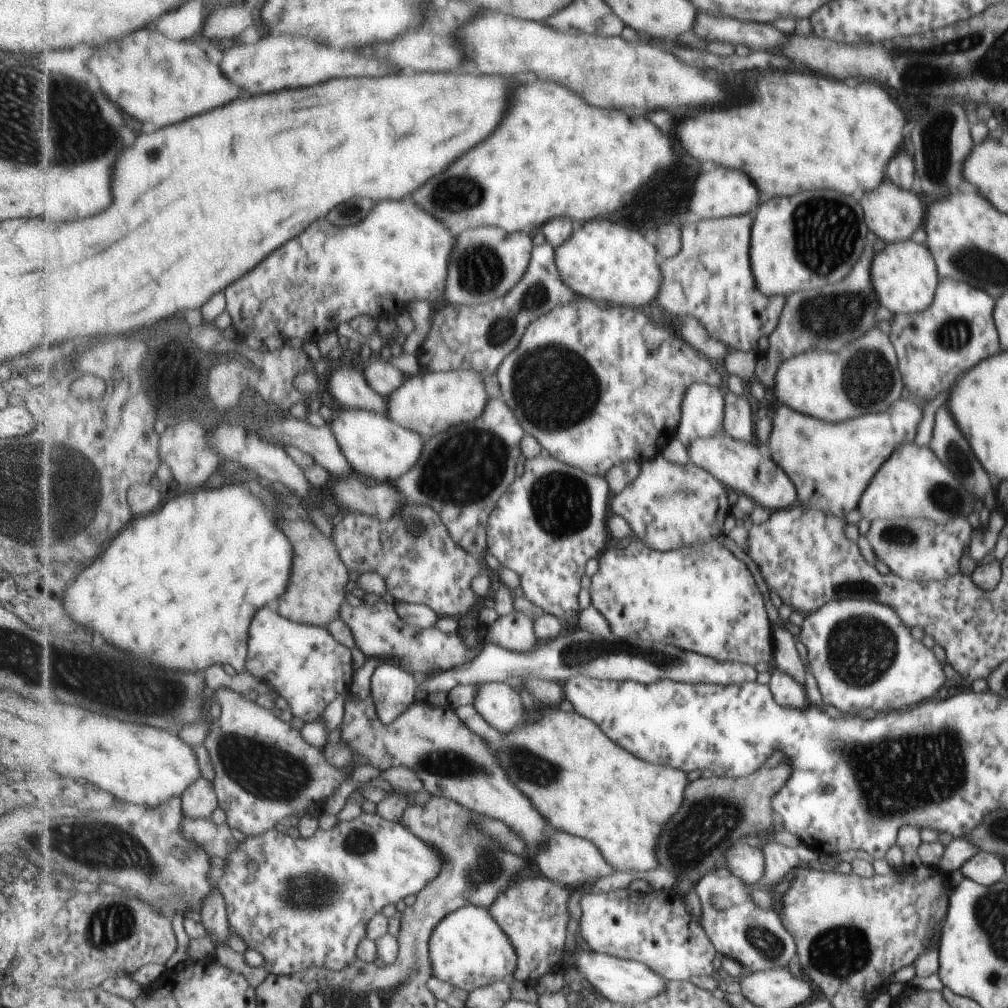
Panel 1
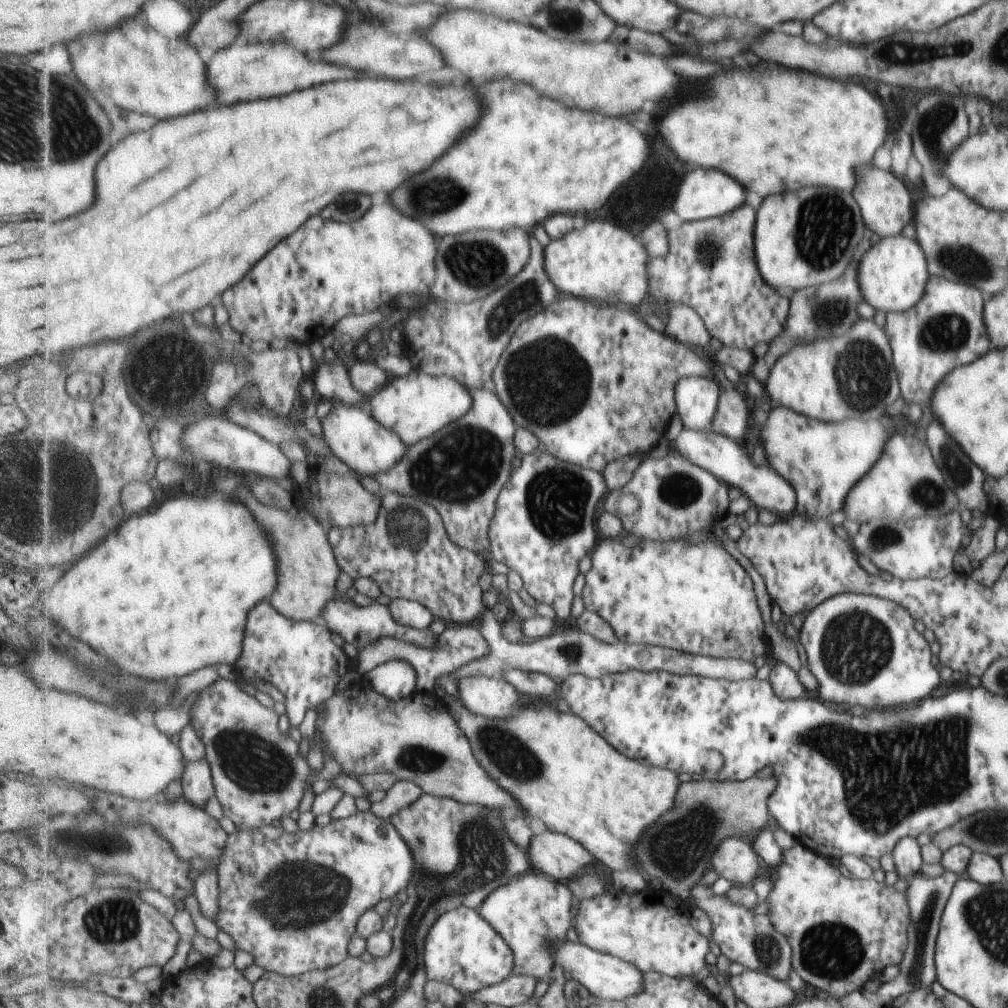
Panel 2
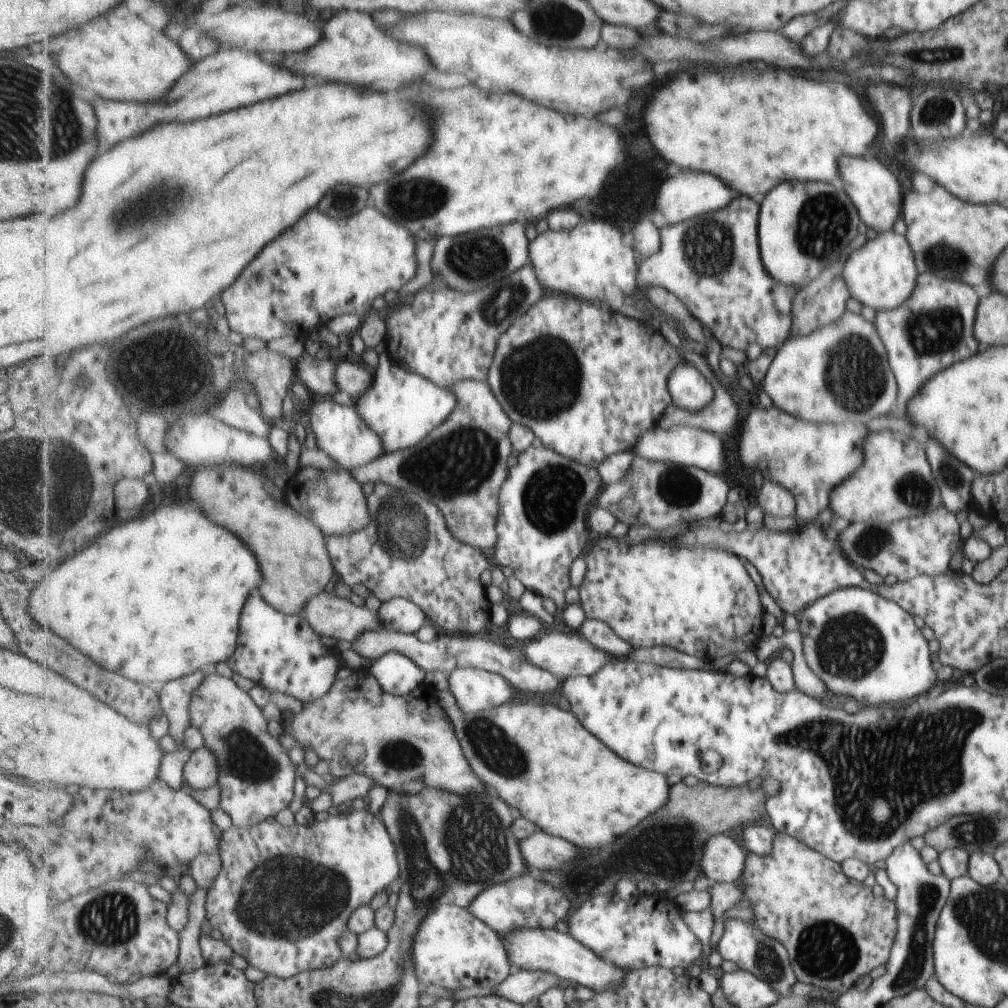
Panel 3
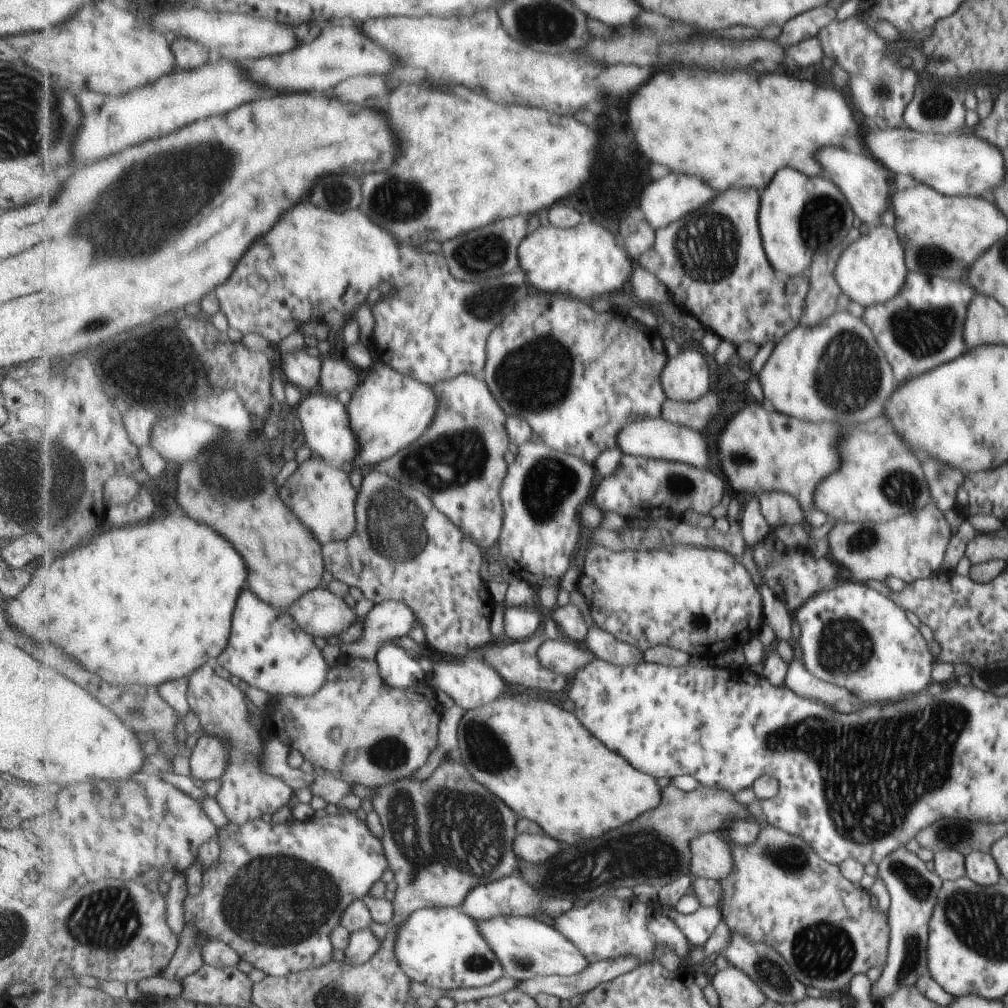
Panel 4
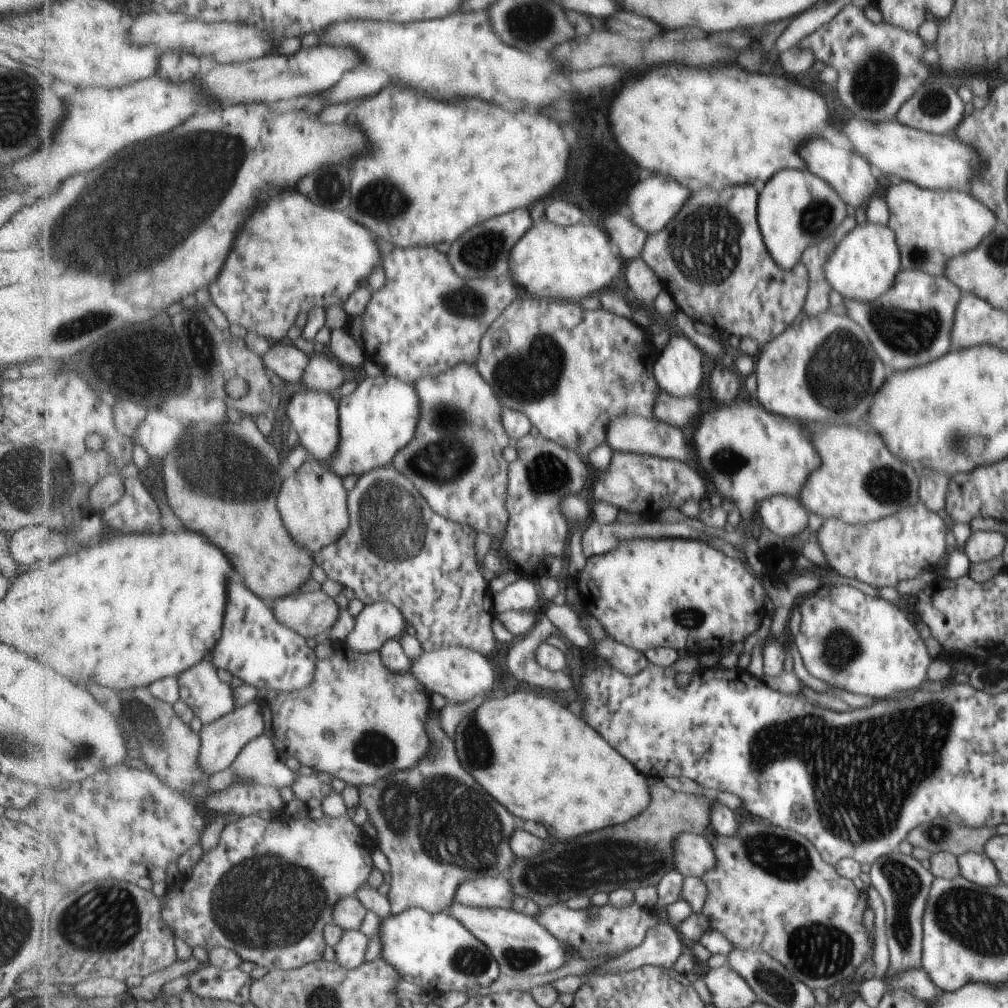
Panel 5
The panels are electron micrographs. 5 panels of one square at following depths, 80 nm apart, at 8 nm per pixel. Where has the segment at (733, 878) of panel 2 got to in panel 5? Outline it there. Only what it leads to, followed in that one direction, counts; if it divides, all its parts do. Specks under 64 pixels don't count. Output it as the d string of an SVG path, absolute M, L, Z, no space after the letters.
M687 833L677 836L675 848L675 864L677 871L685 877L703 878L707 870L717 866L716 853L709 842L710 835Z

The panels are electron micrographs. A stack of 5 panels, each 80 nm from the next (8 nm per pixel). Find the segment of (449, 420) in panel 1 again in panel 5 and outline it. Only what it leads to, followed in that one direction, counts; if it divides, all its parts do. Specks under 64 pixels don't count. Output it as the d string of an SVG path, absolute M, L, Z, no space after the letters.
M381 371L376 377L367 377L348 396L341 397L341 448L337 456L333 458L330 470L339 474L341 478L354 474L358 478L367 472L389 467L393 463L393 458L397 452L401 451L409 442L417 436L416 430L419 428L421 420L421 396L417 392L414 383L399 380L387 372Z

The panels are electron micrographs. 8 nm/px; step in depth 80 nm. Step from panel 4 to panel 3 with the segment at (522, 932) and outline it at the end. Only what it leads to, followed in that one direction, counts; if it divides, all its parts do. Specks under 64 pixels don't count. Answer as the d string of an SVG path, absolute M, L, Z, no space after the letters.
M519 928L519 930L507 932L507 934L499 933L498 936L503 940L505 950L507 950L509 960L511 960L511 965L515 967L515 970L551 972L557 977L587 987L594 992L621 988L621 984L625 984L625 978L629 976L629 971L624 966L597 956L597 952L593 952L591 948L587 948L585 944L575 940L569 933L563 934L561 930Z

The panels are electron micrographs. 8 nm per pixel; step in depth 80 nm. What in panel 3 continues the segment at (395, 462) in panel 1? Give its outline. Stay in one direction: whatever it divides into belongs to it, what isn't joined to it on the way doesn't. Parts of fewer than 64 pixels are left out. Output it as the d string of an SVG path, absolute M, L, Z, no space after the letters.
M324 398L324 400L317 400L311 406L310 425L316 437L317 448L324 451L337 465L348 471L351 468L366 465L371 460L379 460L387 456L385 444L381 440L383 436L365 424L355 404L340 406L330 398Z

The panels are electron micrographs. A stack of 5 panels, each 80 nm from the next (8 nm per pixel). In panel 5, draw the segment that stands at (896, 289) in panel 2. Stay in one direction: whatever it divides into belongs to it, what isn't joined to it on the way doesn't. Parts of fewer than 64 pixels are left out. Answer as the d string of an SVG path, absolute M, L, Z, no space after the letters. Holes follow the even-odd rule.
M849 216L841 226L835 225L832 233L821 242L829 242L835 238L839 240L841 236L843 240L835 246L833 254L829 256L827 262L823 262L821 268L823 276L827 278L827 284L831 284L831 288L843 298L870 301L875 300L877 296L883 296L896 283L897 272L901 270L899 250L893 232L886 225L870 224L867 221L865 224L856 225L854 216ZM841 228L849 232L843 236Z

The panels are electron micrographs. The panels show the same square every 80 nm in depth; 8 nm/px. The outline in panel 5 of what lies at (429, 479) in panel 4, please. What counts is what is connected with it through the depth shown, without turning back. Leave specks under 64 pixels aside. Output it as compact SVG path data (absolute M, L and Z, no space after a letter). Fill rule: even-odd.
M459 363L449 372L439 376L422 376L415 382L415 388L421 396L421 420L416 430L417 436L393 458L393 468L411 478L425 492L429 504L437 513L461 524L472 526L477 532L491 536L505 536L510 523L508 511L508 486L510 463L505 460L505 448L511 445L509 433L502 420L504 405L494 386L485 380L479 368L473 363ZM427 462L433 464L429 470ZM429 482L429 484L425 484Z

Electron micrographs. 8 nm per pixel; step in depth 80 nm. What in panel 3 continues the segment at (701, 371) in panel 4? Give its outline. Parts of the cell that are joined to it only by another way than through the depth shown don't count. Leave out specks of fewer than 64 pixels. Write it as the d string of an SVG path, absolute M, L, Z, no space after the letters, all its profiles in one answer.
M693 364L675 368L669 378L669 391L677 407L691 412L703 412L713 400L711 384Z

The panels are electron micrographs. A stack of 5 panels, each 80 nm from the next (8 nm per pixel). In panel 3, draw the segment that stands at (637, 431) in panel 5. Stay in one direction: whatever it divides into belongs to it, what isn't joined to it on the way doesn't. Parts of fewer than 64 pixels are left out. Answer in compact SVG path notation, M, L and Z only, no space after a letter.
M690 425L671 426L667 430L661 426L655 426L637 440L632 452L635 452L636 457L651 461L677 462L684 466L701 468L713 475L719 475L719 472L723 474L725 470L725 452L723 452L721 438Z

